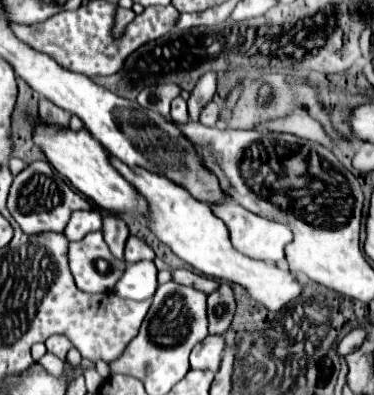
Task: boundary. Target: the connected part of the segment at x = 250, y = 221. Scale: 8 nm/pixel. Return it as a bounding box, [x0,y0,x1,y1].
[209,201,293,261]

